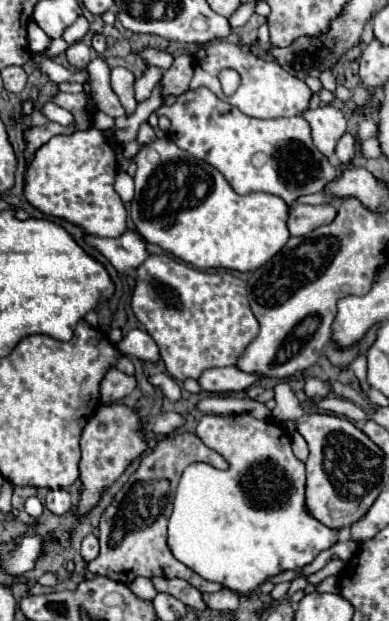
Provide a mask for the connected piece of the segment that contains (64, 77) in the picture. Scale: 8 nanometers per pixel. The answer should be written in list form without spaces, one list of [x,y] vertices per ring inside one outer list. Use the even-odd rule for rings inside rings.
[[[33,54],[33,62],[55,82],[55,84],[63,84],[63,82],[79,82],[79,84],[87,84],[89,82],[89,74],[87,70],[67,70],[59,64],[55,64],[49,58],[41,58],[39,54]]]

